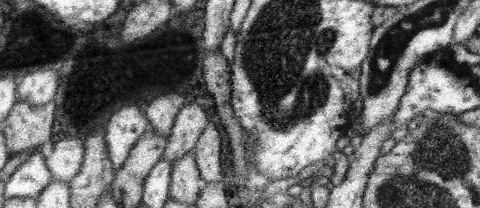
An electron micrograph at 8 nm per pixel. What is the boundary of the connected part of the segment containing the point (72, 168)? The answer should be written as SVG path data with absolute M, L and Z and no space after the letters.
M77 137L61 139L53 144L53 153L46 159L52 181L71 183L83 163L83 139Z

